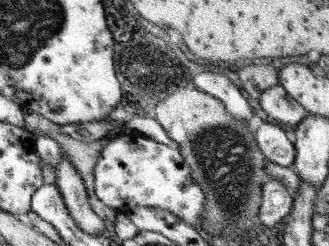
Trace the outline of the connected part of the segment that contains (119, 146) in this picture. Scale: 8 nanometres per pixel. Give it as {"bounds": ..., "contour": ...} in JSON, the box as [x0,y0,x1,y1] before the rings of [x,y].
{"bounds":[93,130,204,230],"contour":[[[125,130],[105,143],[93,168],[93,187],[98,200],[116,213],[128,214],[136,207],[157,208],[201,230],[199,214],[204,195],[192,180],[179,150],[154,142],[134,130]]]}

